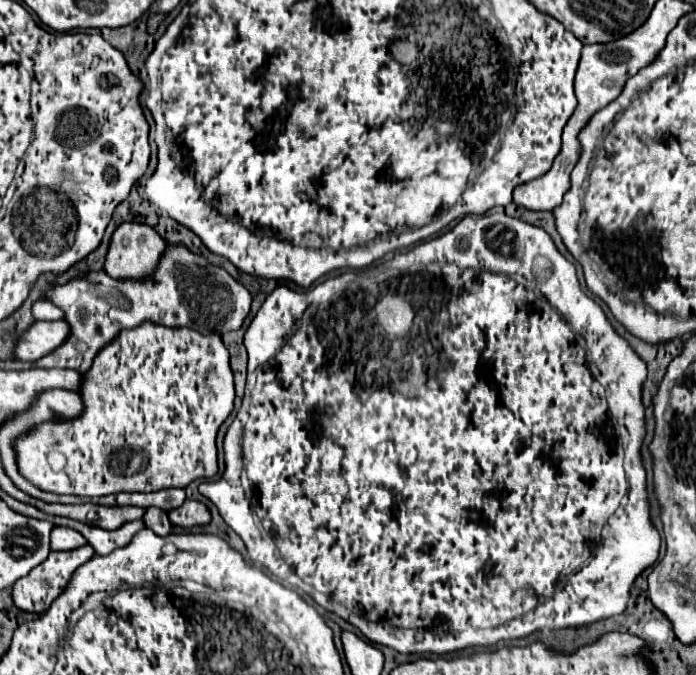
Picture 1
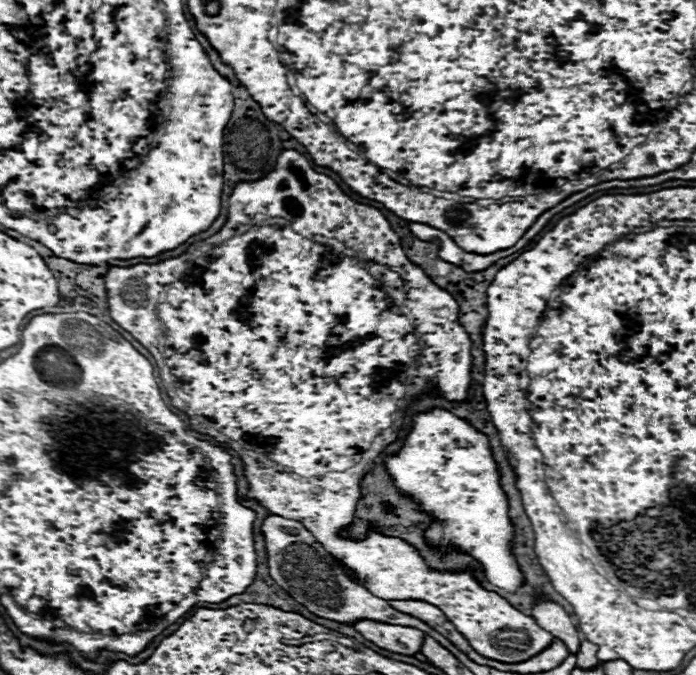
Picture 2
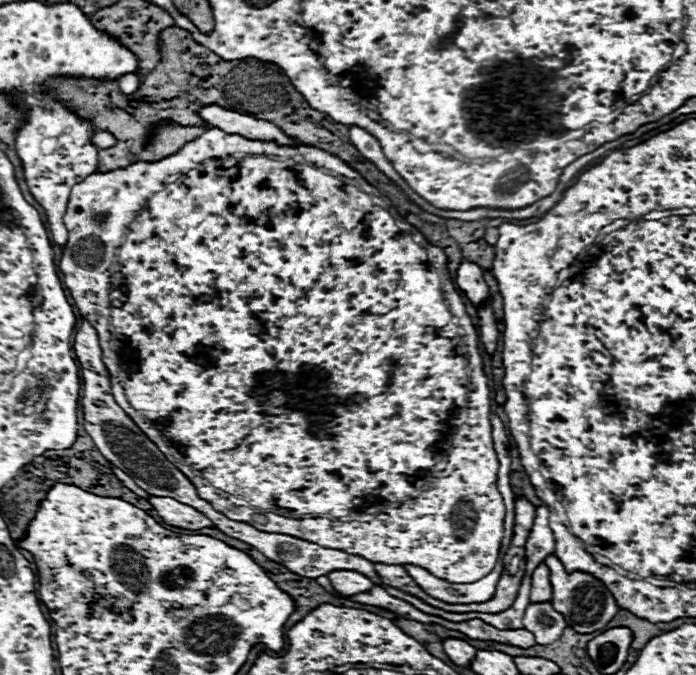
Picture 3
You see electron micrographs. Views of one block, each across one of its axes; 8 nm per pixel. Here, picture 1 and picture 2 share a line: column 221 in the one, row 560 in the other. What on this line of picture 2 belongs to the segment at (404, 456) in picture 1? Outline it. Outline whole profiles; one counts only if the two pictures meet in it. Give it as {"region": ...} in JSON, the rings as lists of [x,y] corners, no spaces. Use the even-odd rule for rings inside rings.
{"region":[[[444,410],[416,414],[404,448],[396,455],[387,456],[384,459],[384,466],[399,493],[412,496],[417,501],[420,510],[432,517],[433,520],[424,533],[429,544],[450,546],[462,553],[472,554],[482,564],[482,570],[488,582],[492,582],[494,586],[502,590],[516,592],[524,584],[518,564],[510,552],[512,526],[508,520],[508,500],[498,484],[498,468],[496,468],[496,462],[492,460],[488,438],[482,432],[474,430],[468,422]]]}

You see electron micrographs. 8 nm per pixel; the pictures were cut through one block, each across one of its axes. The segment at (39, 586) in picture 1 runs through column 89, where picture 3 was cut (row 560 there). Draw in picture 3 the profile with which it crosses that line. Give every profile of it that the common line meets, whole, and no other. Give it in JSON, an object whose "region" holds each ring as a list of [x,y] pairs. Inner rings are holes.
{"region":[[[550,554],[546,558],[546,566],[550,570],[550,584],[552,584],[552,604],[558,612],[562,612],[562,616],[566,616],[566,624],[570,628],[574,628],[576,632],[588,634],[588,632],[596,632],[602,630],[618,612],[618,604],[614,600],[614,596],[610,594],[610,590],[596,578],[590,576],[586,572],[572,572],[568,574],[562,566],[562,562]]]}

